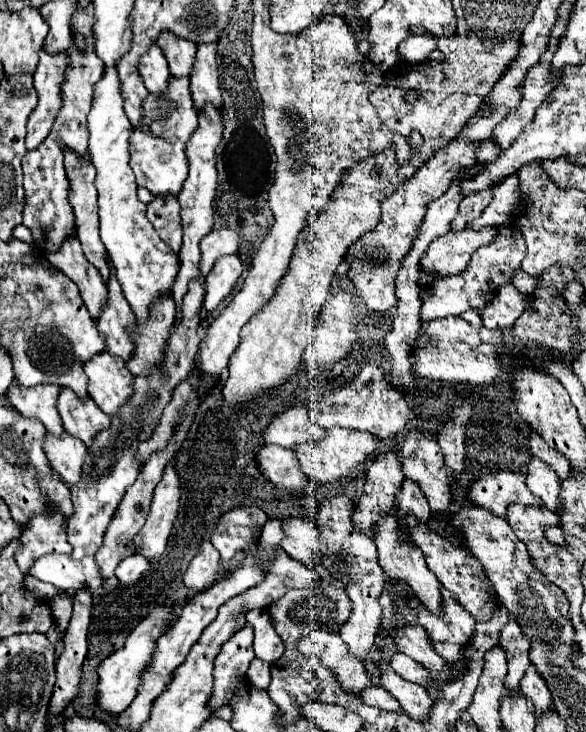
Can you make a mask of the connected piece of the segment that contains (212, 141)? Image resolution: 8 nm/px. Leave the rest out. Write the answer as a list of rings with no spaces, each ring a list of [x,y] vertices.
[[[205,105],[205,109],[199,113],[199,127],[193,131],[191,139],[187,141],[185,155],[189,161],[189,177],[185,179],[185,185],[179,193],[179,205],[181,205],[181,219],[183,219],[183,247],[181,247],[181,269],[177,275],[177,281],[173,283],[173,299],[177,303],[177,319],[181,317],[181,299],[187,293],[189,281],[199,277],[199,241],[205,237],[205,233],[213,227],[213,197],[217,187],[217,169],[215,169],[215,149],[221,141],[223,133],[223,113],[219,109],[213,109],[213,105]]]

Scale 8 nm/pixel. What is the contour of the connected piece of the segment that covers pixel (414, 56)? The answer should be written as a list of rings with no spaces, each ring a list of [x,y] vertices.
[[[411,35],[399,45],[399,55],[407,63],[427,61],[431,51],[435,51],[435,39],[431,35]]]

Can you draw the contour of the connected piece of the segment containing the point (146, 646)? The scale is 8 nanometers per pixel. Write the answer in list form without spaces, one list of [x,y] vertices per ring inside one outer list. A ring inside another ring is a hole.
[[[159,605],[157,609],[153,609],[149,613],[147,619],[143,619],[131,631],[131,635],[123,643],[123,649],[115,651],[113,655],[109,655],[107,659],[101,661],[101,665],[97,667],[97,675],[99,675],[99,683],[97,683],[97,707],[103,713],[107,713],[107,715],[119,715],[121,711],[125,711],[129,707],[129,703],[137,695],[137,687],[141,683],[141,673],[147,669],[147,663],[151,661],[151,653],[155,649],[157,637],[161,633],[165,633],[169,627],[173,627],[175,621],[177,621],[177,613],[171,607],[167,607],[167,605]]]

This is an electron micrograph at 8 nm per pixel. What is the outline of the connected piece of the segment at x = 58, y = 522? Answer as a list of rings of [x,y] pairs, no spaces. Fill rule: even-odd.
[[[51,501],[47,503],[49,503],[47,511],[41,515],[29,517],[29,525],[25,525],[25,529],[21,531],[21,537],[19,537],[21,545],[17,547],[15,561],[23,573],[27,573],[33,561],[39,559],[41,555],[47,555],[53,551],[63,553],[73,549],[67,541],[67,527],[63,523],[65,521],[63,515]]]

